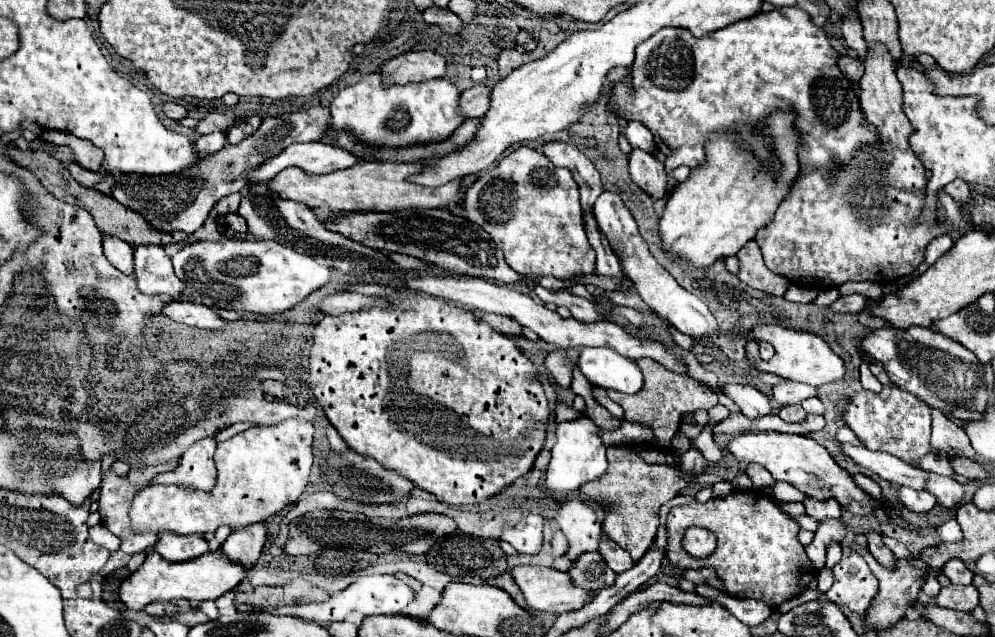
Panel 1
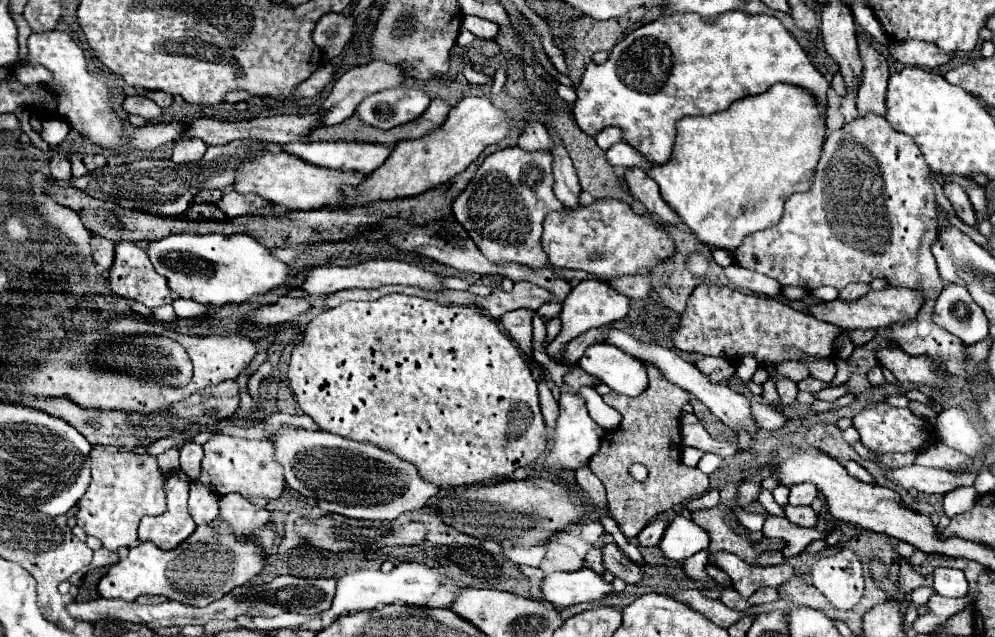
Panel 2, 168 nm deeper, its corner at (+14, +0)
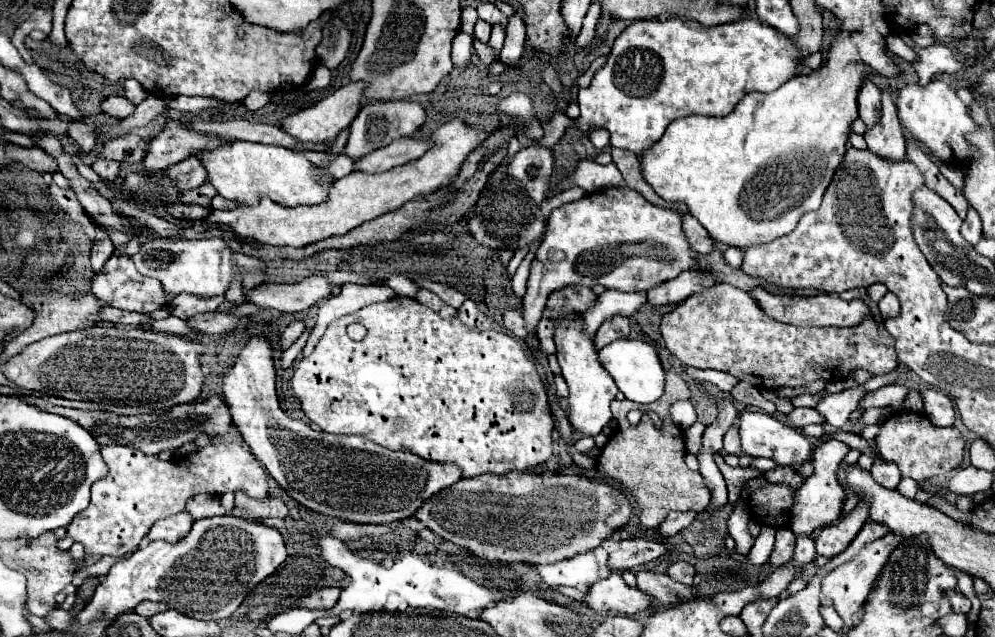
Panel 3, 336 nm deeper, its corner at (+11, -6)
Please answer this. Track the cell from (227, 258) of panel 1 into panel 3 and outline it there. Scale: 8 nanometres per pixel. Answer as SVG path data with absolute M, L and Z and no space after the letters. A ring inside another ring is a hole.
M151 238L147 242L141 244L139 252L135 256L131 256L131 260L135 262L137 270L143 276L149 278L157 278L163 284L163 290L169 294L181 294L181 292L189 292L195 296L203 296L203 298L211 298L211 296L219 296L225 294L225 290L229 288L229 282L237 276L243 274L241 268L231 264L231 248L225 244L223 238L209 238L209 240L171 240L171 238Z

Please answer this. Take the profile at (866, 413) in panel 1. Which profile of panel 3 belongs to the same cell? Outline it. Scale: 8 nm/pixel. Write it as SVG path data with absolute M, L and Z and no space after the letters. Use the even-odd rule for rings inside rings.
M897 412L889 420L885 420L881 424L879 436L875 438L875 444L883 460L893 460L899 466L901 476L913 478L915 482L929 480L933 476L959 468L965 448L965 440L957 428L933 426L925 414L917 412Z

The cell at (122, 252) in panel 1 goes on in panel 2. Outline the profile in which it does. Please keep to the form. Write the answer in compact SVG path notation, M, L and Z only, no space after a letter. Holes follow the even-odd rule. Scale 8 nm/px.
M92 236L92 242L90 242L90 248L92 248L92 258L96 264L104 266L110 270L112 268L112 262L114 262L114 242L102 238L102 236Z

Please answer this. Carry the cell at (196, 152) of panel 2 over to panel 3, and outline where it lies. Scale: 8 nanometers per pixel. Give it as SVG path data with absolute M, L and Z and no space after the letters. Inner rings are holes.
M189 156L177 164L173 164L167 170L167 176L171 176L171 180L175 180L175 186L179 190L191 190L191 188L199 188L205 180L207 180L207 172L203 172L205 168L201 166L201 162L195 156Z

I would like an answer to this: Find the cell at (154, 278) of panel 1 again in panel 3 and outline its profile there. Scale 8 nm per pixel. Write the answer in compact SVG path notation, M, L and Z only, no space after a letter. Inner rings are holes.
M113 254L107 264L101 268L101 272L97 272L91 280L91 292L93 296L97 296L99 302L105 302L107 306L113 308L121 308L121 310L131 310L131 312L153 312L159 308L167 306L167 298L165 292L159 284L159 280L141 276L133 264L133 260L129 256L121 256L121 254Z

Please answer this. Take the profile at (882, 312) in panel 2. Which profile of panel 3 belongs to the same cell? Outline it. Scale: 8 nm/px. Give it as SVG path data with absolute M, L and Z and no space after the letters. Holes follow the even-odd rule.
M761 286L753 288L749 294L761 306L761 310L767 312L767 316L771 316L779 322L785 322L785 324L793 324L793 326L837 326L837 328L847 328L847 326L857 326L869 314L869 308L865 306L863 300L845 302L845 300L837 298L835 294L775 296L775 294L769 294L767 290L763 290Z

